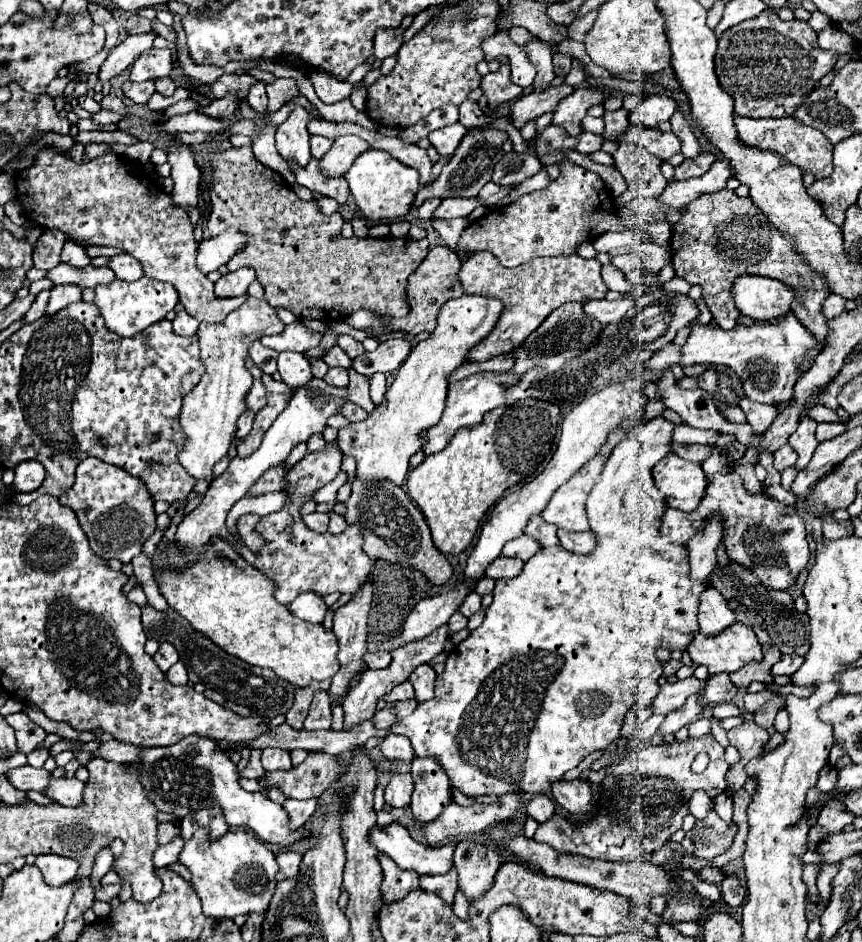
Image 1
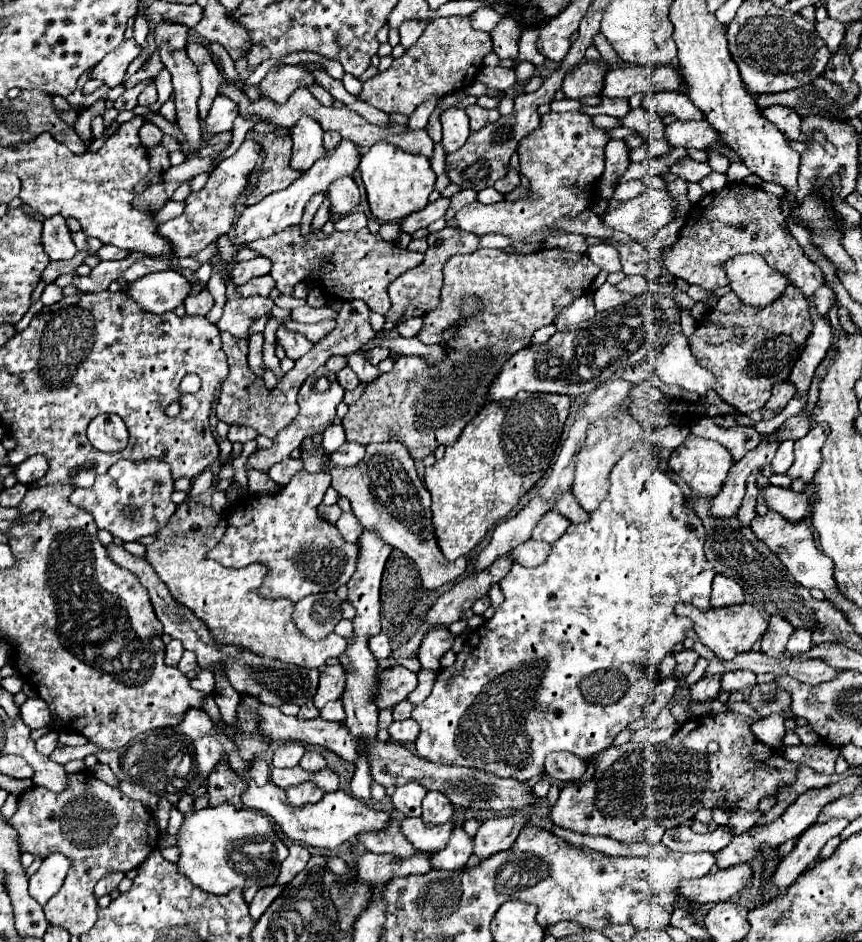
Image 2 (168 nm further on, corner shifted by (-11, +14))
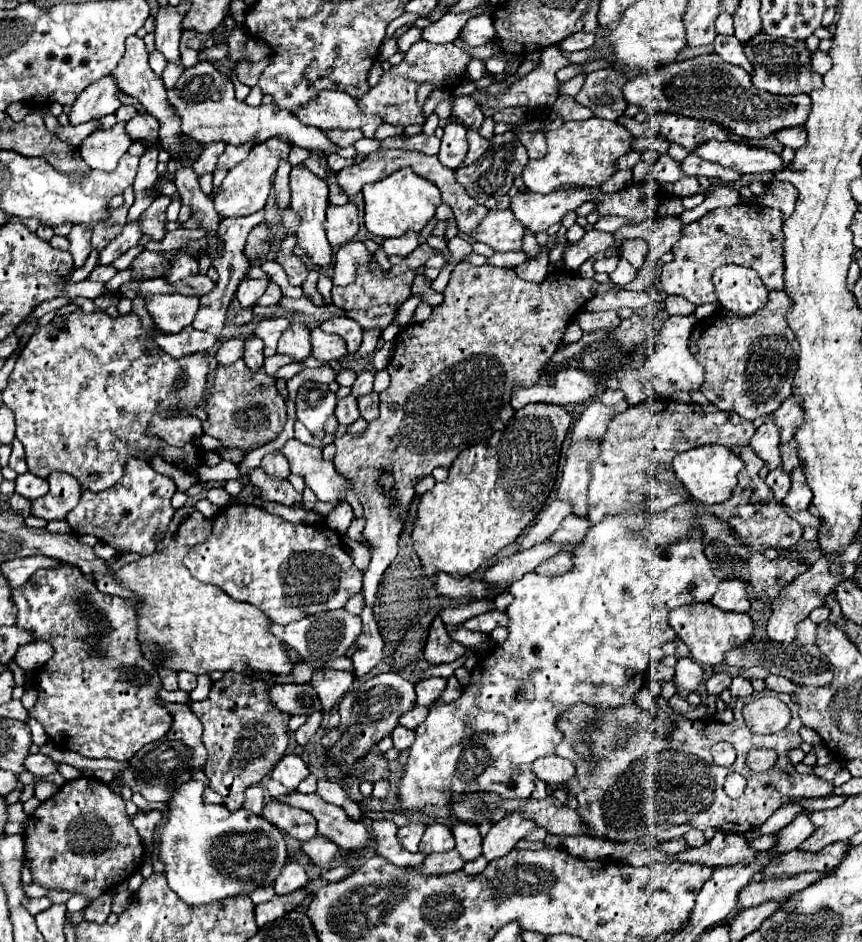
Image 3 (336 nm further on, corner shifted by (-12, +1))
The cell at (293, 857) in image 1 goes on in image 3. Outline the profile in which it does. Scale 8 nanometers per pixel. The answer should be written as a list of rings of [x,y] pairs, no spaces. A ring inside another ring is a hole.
[[[288,863],[284,867],[284,871],[280,873],[280,877],[274,883],[276,895],[286,895],[286,893],[294,893],[298,889],[304,889],[308,885],[308,875],[304,871],[304,867],[300,863]]]

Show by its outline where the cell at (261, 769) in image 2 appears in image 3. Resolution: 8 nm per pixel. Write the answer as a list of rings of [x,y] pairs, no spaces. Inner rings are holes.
[[[252,785],[252,787],[248,787],[244,807],[246,807],[248,811],[256,813],[256,815],[262,813],[262,809],[264,809],[264,789],[262,789],[262,785]]]

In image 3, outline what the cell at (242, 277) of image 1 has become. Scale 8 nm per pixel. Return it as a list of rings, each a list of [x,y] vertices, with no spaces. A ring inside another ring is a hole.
[[[244,279],[236,289],[236,299],[242,307],[254,307],[256,299],[266,291],[268,279]]]

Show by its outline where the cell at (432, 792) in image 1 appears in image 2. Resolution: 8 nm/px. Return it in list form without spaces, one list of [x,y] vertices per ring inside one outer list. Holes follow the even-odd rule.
[[[427,792],[423,798],[423,824],[425,826],[439,826],[453,818],[453,806],[441,792]]]

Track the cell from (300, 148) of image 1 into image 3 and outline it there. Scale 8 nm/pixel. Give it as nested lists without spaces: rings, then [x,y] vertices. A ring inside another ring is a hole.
[[[304,163],[292,167],[290,171],[290,189],[292,189],[292,203],[290,207],[294,211],[298,211],[298,215],[302,217],[302,225],[300,231],[296,233],[298,237],[298,245],[312,257],[312,261],[318,267],[328,267],[330,265],[330,243],[326,239],[326,207],[328,207],[328,185],[322,177],[314,175]]]

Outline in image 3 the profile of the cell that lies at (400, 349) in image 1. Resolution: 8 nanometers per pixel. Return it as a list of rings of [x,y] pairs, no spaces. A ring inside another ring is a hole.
[[[358,371],[358,377],[352,385],[352,395],[360,397],[360,395],[366,395],[368,391],[372,391],[374,375],[376,375],[376,371]]]

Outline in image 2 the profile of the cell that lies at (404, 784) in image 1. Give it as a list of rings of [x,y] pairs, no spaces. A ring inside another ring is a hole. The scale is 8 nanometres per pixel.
[[[409,782],[399,786],[391,796],[395,810],[403,812],[405,816],[419,816],[421,814],[421,800],[425,798],[427,790],[419,782]]]

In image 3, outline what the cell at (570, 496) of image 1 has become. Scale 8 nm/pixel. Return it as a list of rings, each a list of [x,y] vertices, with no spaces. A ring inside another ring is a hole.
[[[652,397],[644,403],[628,407],[610,421],[608,431],[600,439],[600,453],[590,463],[590,473],[592,473],[592,481],[588,485],[590,521],[598,523],[608,515],[630,511],[632,499],[634,505],[638,503],[638,497],[634,493],[646,495],[640,497],[640,501],[646,499],[646,505],[654,511],[664,511],[668,507],[684,503],[684,499],[688,499],[686,489],[658,483],[656,481],[658,467],[662,465],[664,469],[670,469],[676,453],[708,443],[718,443],[724,447],[748,445],[752,435],[754,435],[752,421],[740,419],[740,415],[736,415],[734,411],[732,413],[720,411],[712,403],[696,405],[696,403],[678,403],[672,399]]]

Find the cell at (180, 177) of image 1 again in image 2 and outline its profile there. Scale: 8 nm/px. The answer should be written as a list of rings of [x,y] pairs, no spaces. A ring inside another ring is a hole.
[[[159,50],[163,54],[163,64],[173,76],[173,92],[175,92],[175,104],[177,104],[177,126],[181,132],[185,132],[187,146],[199,146],[201,144],[201,120],[197,110],[197,100],[201,96],[201,82],[199,74],[195,72],[197,66],[189,60],[185,50]]]

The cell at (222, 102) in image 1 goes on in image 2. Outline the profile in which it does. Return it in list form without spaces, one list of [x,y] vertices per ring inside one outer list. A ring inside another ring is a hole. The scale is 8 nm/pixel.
[[[217,96],[205,118],[205,134],[219,134],[233,130],[233,122],[239,116],[237,104],[227,96]]]

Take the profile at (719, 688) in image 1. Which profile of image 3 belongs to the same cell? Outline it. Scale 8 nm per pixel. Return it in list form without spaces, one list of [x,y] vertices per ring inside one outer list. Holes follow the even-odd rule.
[[[734,677],[732,679],[732,685],[730,685],[730,693],[734,697],[748,697],[754,693],[752,689],[752,683],[748,679],[740,679],[740,677]]]

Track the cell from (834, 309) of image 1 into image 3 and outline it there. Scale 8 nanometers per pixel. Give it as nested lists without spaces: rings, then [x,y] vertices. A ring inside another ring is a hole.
[[[770,291],[766,307],[756,311],[756,315],[738,317],[728,309],[718,309],[716,315],[696,323],[690,337],[690,351],[706,369],[702,393],[712,405],[754,421],[756,417],[774,413],[792,393],[800,353],[796,335],[786,321],[792,305],[786,291]]]

